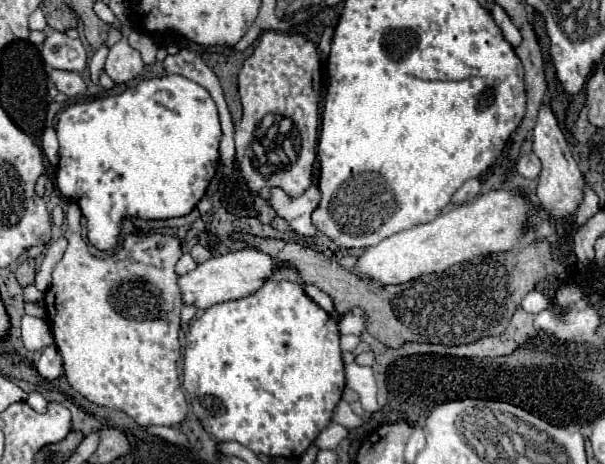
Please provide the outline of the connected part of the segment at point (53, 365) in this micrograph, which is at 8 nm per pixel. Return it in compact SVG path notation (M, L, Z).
M54 345L46 347L44 353L42 353L42 357L40 357L40 375L44 379L50 379L52 381L52 379L60 377L62 373L64 371L62 371L62 359L60 359L58 349Z

